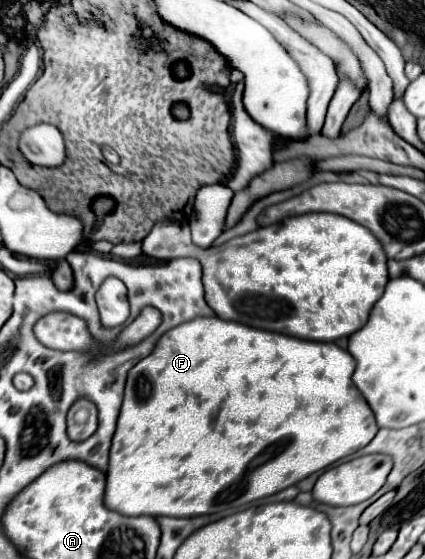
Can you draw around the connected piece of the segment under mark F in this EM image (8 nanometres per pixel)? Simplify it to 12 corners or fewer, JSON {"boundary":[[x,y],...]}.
{"boundary":[[195,318],[131,372],[105,506],[241,508],[377,434],[355,358]]}

